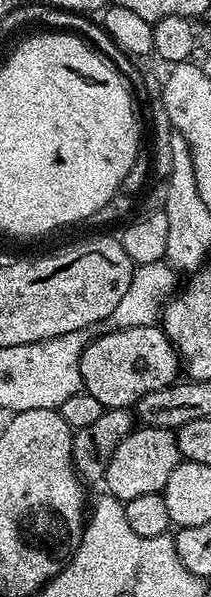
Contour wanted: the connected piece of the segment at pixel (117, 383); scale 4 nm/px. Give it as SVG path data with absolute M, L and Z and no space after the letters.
M157 324L113 329L95 336L79 360L82 389L91 393L107 409L130 409L148 391L175 384L180 377L178 350Z

